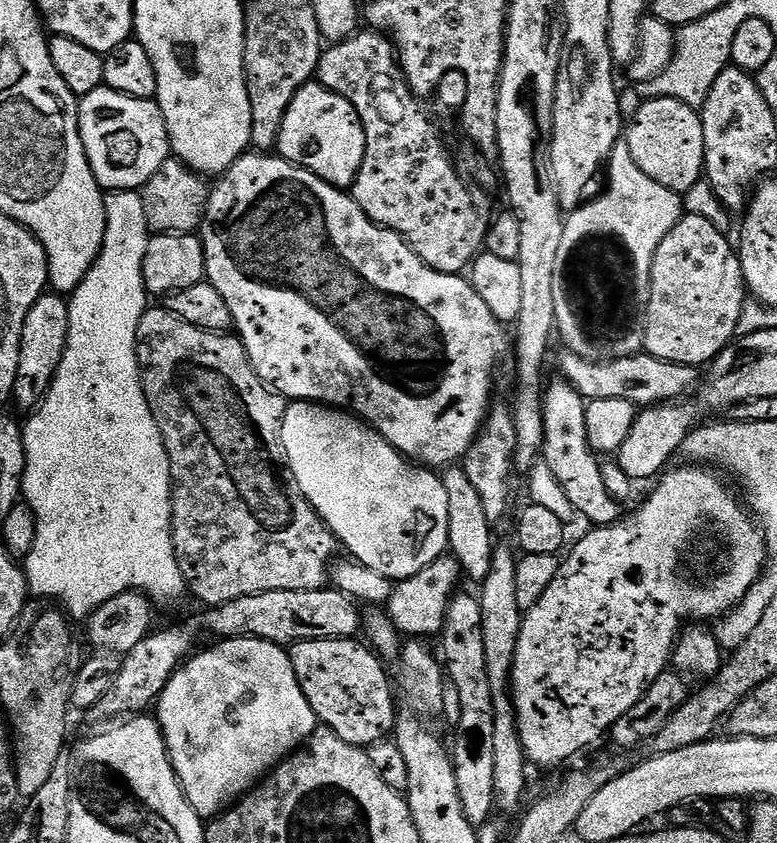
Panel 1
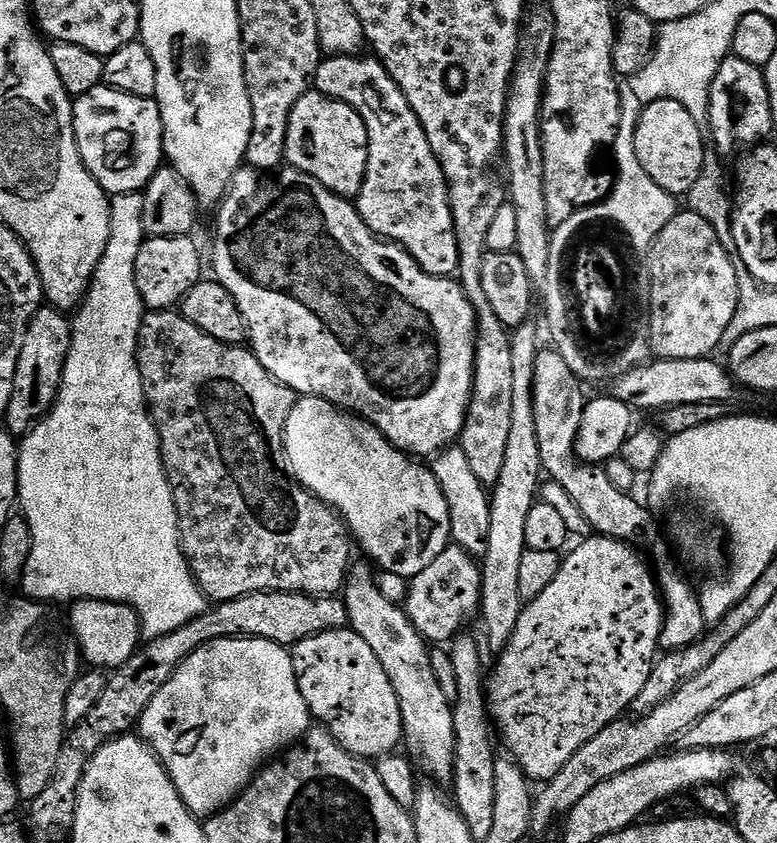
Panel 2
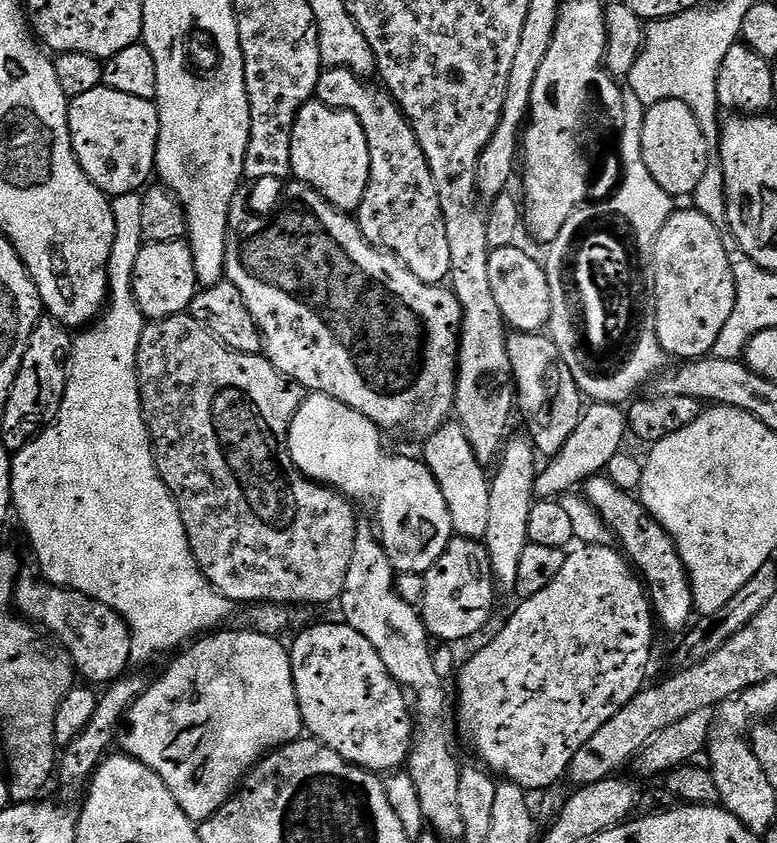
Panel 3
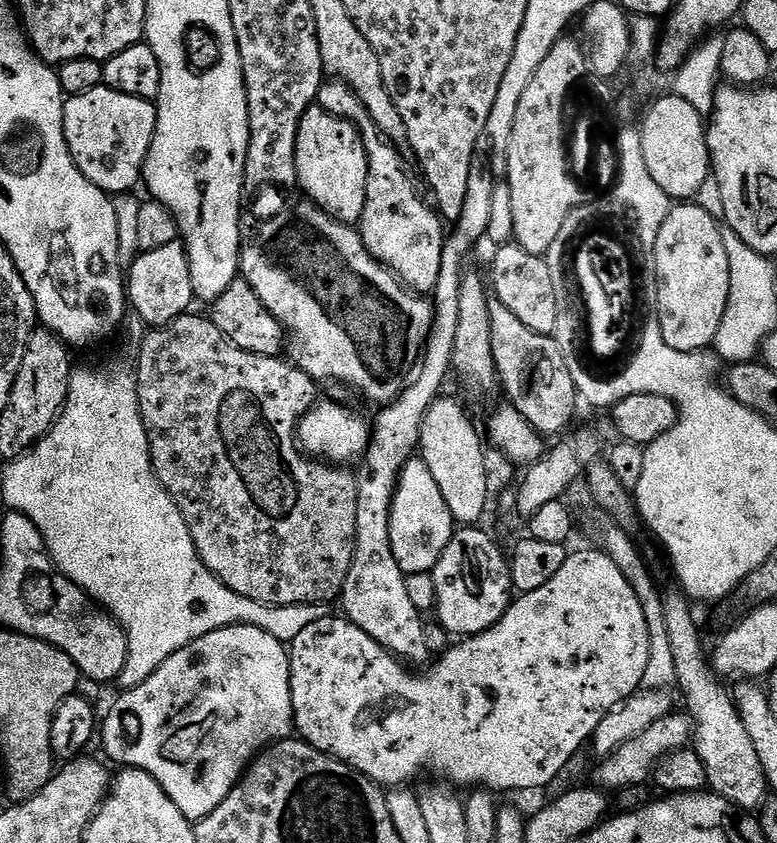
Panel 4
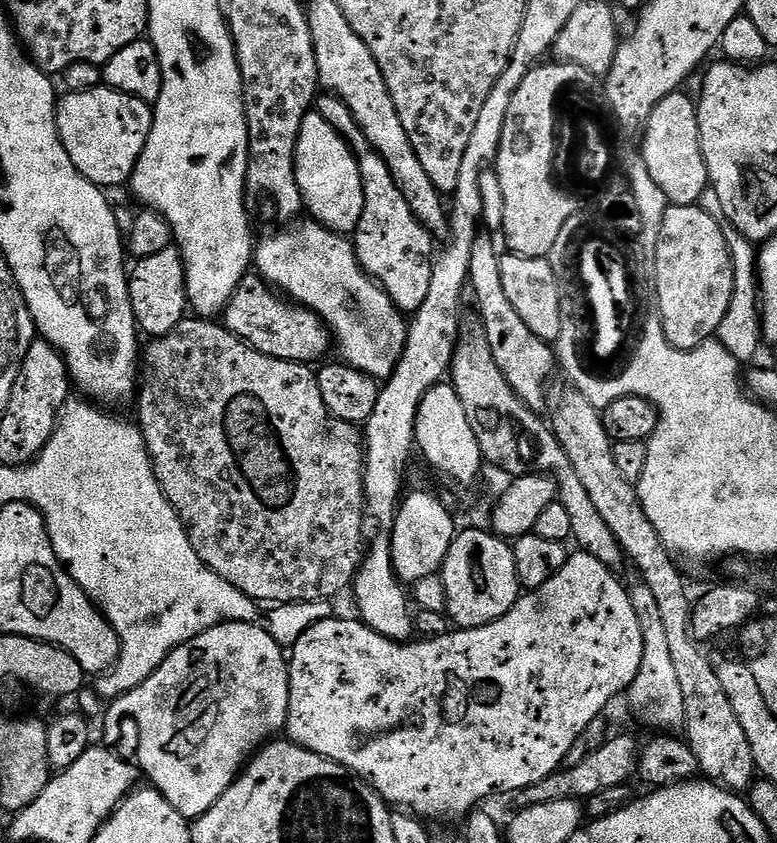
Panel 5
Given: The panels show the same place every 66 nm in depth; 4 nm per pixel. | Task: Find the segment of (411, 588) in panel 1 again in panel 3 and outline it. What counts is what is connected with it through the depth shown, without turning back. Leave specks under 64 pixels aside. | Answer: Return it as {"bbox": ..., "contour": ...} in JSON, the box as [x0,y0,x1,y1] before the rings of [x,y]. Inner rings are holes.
{"bbox":[422,535,498,642],"contour":[[[453,535],[446,550],[442,550],[438,562],[434,562],[434,566],[423,573],[423,578],[422,615],[429,637],[440,642],[468,640],[491,622],[492,611],[496,608],[498,585],[492,577],[490,554],[481,541]]]}

